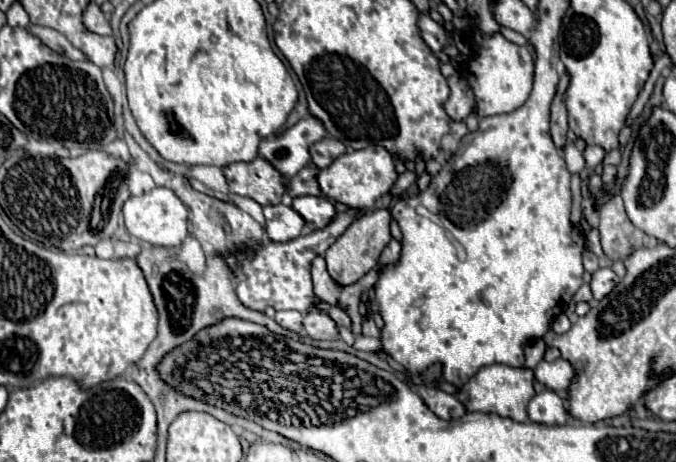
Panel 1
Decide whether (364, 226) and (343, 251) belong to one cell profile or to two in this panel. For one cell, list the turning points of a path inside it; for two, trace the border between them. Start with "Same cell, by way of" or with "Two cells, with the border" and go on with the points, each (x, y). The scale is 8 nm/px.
Same cell, by way of (348, 258)

